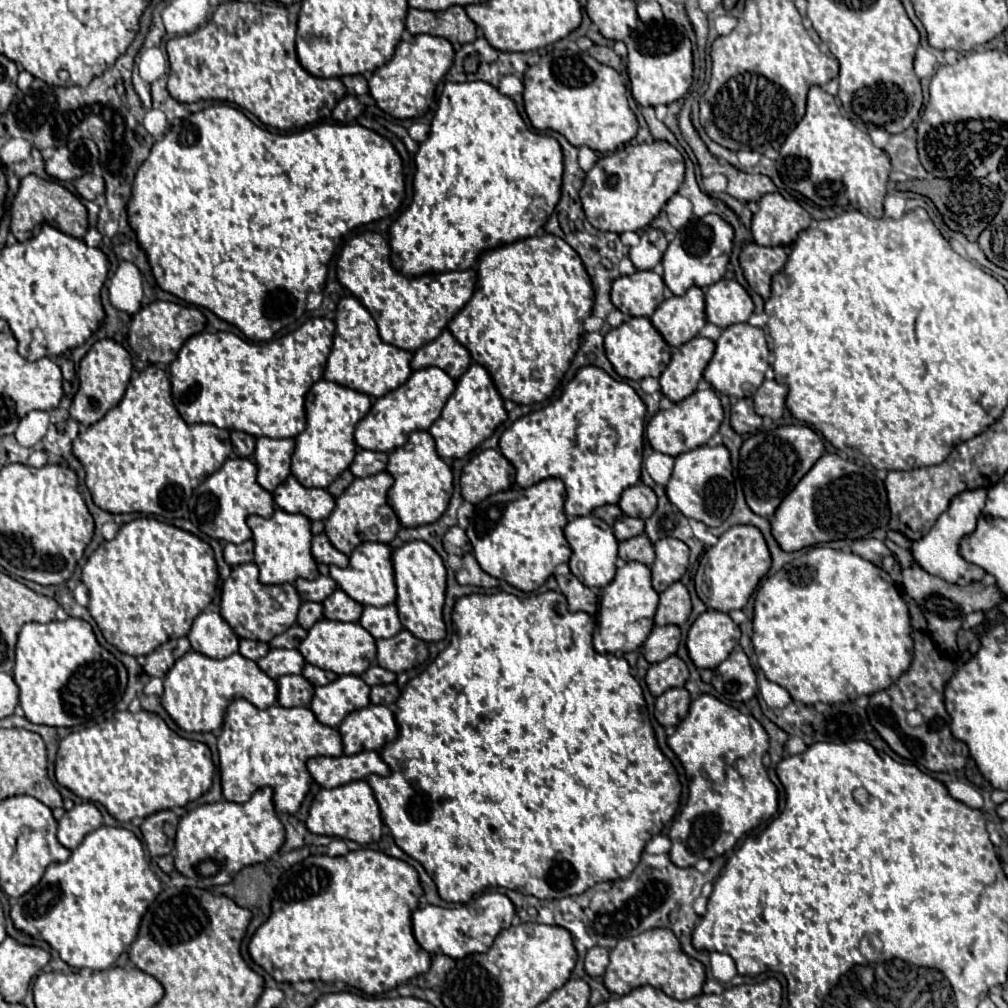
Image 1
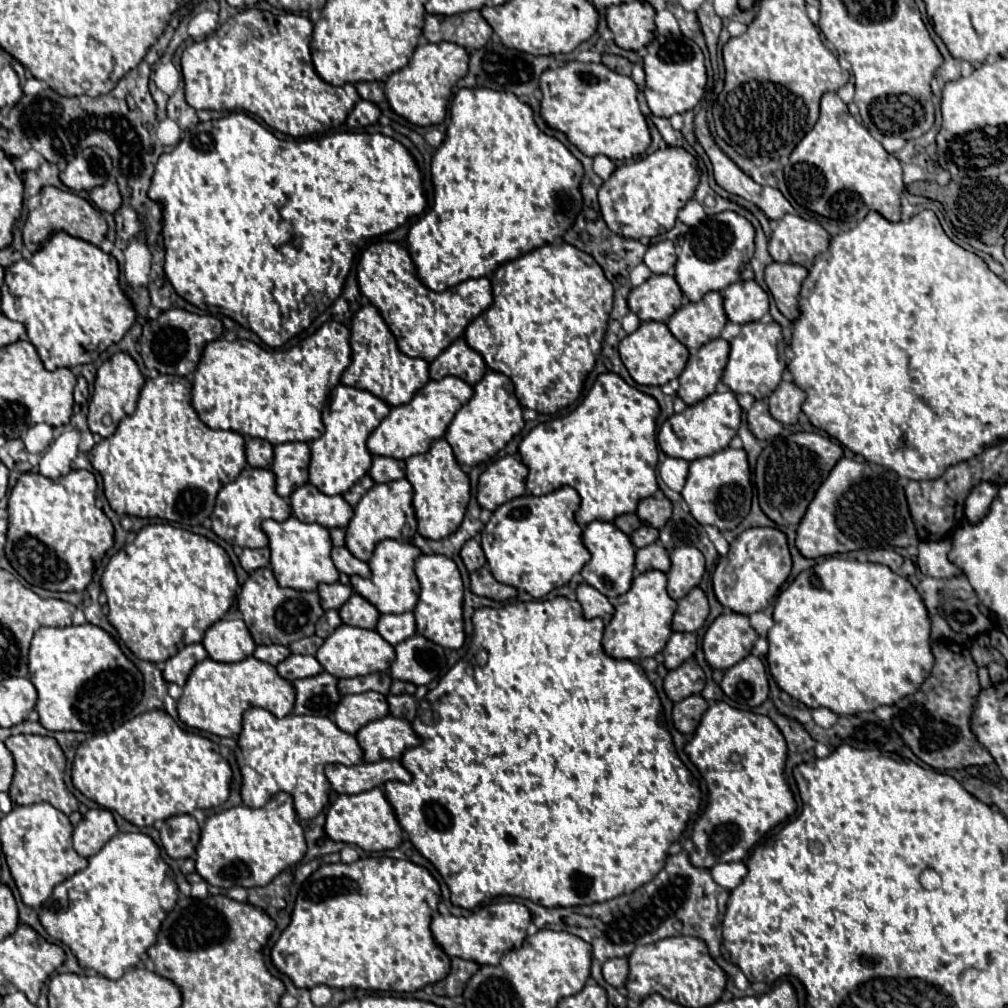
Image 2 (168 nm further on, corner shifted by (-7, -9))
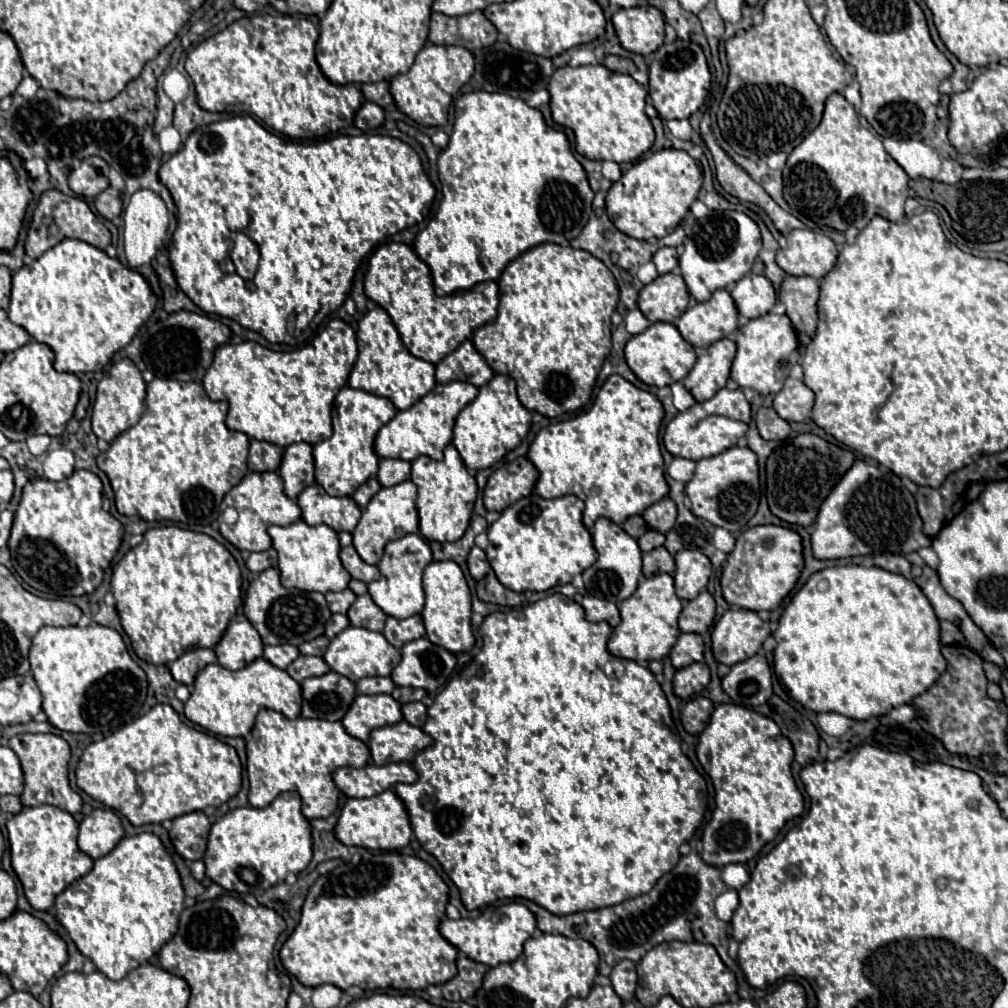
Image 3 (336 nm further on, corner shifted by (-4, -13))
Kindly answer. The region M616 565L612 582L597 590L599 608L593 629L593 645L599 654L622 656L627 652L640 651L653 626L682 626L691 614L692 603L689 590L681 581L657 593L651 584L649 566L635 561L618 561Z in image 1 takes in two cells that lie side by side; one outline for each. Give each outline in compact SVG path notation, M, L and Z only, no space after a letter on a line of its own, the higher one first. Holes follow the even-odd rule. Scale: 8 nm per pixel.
M618 561L616 565L612 582L597 590L599 608L593 629L593 645L599 654L622 656L627 652L640 651L648 639L655 626L653 618L659 603L659 593L652 587L651 571L646 564Z
M674 582L664 592L659 593L659 603L654 613L655 625L682 626L692 611L691 597L686 586L681 582Z

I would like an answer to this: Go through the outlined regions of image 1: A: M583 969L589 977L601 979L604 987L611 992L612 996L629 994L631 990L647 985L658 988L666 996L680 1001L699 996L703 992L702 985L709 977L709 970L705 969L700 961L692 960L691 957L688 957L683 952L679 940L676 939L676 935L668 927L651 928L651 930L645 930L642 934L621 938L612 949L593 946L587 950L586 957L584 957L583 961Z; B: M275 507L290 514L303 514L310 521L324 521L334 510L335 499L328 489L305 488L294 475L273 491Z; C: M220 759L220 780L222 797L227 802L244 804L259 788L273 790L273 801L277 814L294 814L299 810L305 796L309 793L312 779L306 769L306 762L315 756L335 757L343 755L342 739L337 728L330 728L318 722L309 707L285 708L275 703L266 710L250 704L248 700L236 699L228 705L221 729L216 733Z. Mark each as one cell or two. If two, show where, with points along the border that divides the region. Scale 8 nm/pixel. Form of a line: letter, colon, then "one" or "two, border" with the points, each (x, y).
A: two, border (609, 949), (608, 963), (601, 978)
B: one
C: one

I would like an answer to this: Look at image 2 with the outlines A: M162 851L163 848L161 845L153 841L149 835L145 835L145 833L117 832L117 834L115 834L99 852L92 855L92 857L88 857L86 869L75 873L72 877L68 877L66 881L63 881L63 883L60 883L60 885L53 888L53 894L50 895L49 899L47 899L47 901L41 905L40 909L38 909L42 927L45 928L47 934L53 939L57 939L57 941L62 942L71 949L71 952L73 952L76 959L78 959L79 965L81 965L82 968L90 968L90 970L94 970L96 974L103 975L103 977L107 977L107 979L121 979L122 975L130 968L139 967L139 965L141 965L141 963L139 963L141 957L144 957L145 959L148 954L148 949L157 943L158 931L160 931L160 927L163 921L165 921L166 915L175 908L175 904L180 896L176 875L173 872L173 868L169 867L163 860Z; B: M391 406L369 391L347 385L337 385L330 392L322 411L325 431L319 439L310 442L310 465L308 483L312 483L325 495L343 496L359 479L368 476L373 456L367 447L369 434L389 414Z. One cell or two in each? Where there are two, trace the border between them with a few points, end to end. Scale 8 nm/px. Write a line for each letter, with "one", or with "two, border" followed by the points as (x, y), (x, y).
A: one
B: one

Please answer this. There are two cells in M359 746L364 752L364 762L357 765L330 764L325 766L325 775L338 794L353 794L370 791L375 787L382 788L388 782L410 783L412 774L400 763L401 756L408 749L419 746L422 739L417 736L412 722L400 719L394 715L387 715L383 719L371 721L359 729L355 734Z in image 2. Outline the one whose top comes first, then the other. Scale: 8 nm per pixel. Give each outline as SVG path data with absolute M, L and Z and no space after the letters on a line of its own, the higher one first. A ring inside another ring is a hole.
M390 714L361 727L355 738L364 752L364 762L400 760L405 751L422 743L412 722Z
M382 759L376 762L361 762L357 765L330 764L325 766L325 775L338 794L353 794L382 788L388 782L410 783L412 774L400 760Z

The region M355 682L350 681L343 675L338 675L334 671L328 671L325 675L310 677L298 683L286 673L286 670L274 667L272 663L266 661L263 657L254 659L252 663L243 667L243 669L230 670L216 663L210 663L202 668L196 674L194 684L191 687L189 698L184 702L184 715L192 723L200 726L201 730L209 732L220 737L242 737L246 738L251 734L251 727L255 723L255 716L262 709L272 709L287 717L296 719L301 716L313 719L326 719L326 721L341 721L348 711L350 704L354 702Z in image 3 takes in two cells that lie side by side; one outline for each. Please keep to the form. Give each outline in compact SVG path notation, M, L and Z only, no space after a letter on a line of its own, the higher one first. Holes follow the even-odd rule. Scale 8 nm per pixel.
M263 657L254 659L243 669L230 670L210 663L196 674L189 698L184 702L184 715L201 730L220 737L242 737L251 734L255 716L262 709L272 709L287 717L300 716L302 690L286 670L274 667Z
M334 671L310 677L299 683L302 690L300 716L341 721L354 702L355 682Z

